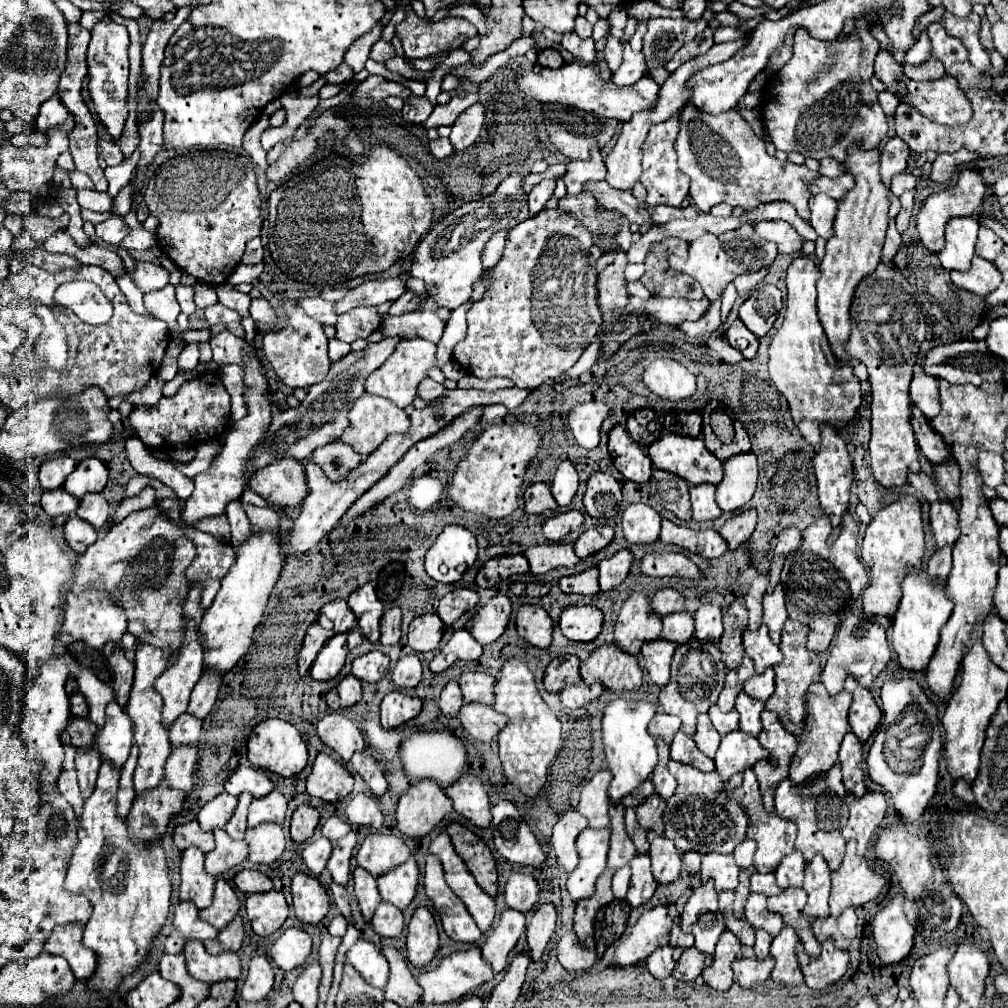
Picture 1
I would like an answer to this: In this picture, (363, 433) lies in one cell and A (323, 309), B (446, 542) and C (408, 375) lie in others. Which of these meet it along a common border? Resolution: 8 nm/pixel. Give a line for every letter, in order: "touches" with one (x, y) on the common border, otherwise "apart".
A: apart
B: apart
C: touches (387, 398)

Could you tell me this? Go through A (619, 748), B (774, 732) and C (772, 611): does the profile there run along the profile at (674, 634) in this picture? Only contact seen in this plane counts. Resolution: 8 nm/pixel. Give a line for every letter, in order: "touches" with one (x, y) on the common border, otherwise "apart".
A: apart
B: apart
C: apart

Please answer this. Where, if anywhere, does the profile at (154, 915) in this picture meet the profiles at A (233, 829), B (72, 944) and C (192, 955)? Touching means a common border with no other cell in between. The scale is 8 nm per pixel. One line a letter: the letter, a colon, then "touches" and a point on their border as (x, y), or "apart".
A: apart
B: touches (90, 949)
C: apart

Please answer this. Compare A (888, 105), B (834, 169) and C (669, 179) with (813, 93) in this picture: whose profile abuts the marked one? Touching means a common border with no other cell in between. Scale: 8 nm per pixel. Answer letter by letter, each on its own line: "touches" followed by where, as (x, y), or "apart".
A: touches (881, 107)
B: touches (834, 159)
C: apart

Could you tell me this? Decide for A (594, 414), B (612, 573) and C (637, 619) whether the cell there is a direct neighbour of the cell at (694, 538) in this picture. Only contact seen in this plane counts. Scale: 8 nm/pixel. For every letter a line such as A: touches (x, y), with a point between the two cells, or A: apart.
A: apart
B: apart
C: apart

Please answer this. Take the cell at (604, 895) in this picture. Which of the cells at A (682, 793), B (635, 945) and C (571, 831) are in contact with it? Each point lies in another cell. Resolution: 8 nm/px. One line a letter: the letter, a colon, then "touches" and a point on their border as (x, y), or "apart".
A: apart
B: apart
C: apart

